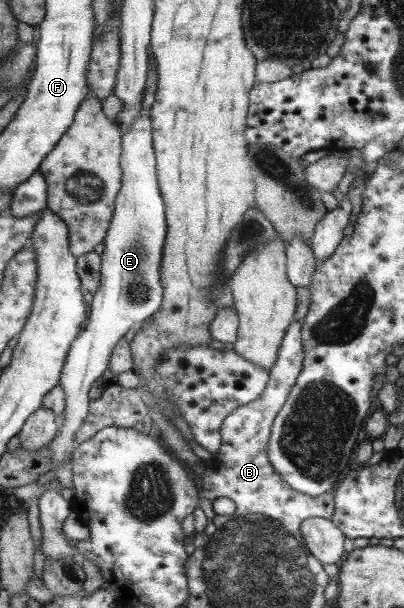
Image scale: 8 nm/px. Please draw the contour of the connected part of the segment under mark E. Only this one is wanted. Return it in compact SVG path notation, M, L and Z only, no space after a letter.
M140 111L132 125L122 131L120 159L122 186L114 202L114 214L102 242L100 254L100 281L92 292L90 320L86 329L75 337L63 364L58 385L65 394L63 416L59 420L56 438L49 442L53 453L54 470L73 452L75 432L89 410L87 393L93 380L109 368L109 354L115 343L133 326L157 312L162 304L162 288L159 284L159 268L162 262L162 246L166 238L165 203L158 189L157 160L154 158L153 134L147 112Z

